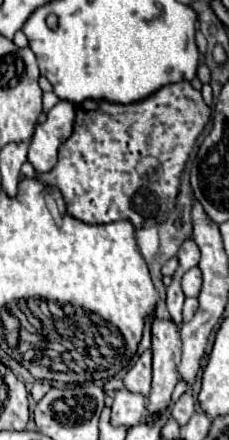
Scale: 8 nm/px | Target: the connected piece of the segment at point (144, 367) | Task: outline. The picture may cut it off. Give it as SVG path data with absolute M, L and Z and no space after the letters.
M143 351L139 361L127 371L125 375L125 387L133 393L141 393L141 395L149 395L151 391L151 351Z

